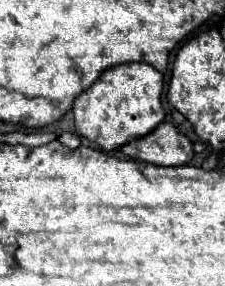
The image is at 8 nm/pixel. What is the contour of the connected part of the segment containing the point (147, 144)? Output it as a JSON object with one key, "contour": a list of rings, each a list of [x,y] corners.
{"contour":[[[161,122],[153,132],[123,144],[119,150],[121,150],[121,154],[125,154],[125,156],[129,156],[133,160],[155,164],[155,166],[181,166],[181,164],[187,164],[191,160],[191,156],[193,156],[191,140],[185,138],[183,134],[179,134],[177,128],[173,124],[169,124],[169,122]]]}

